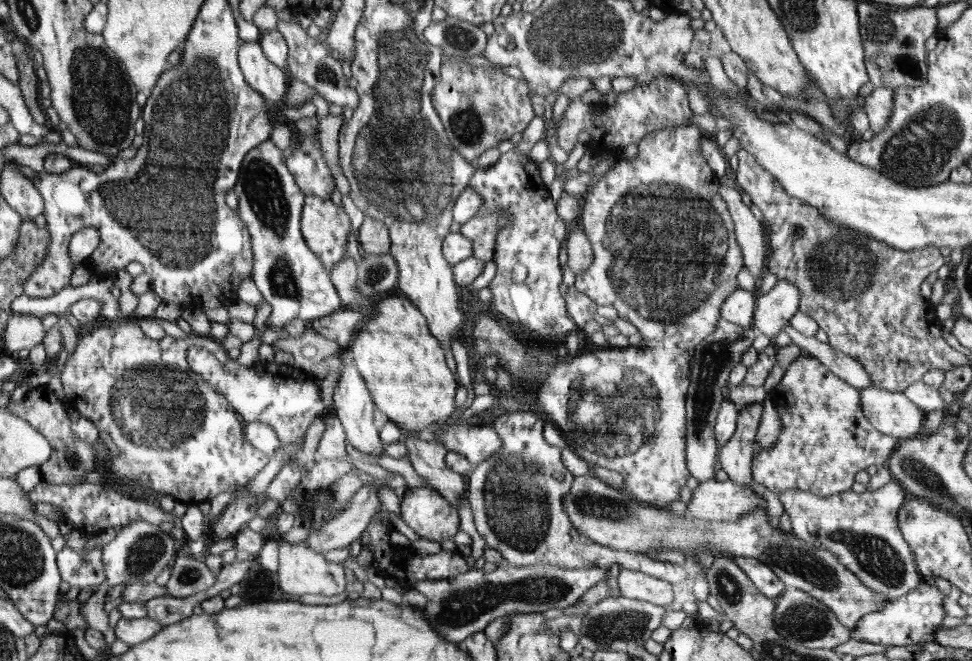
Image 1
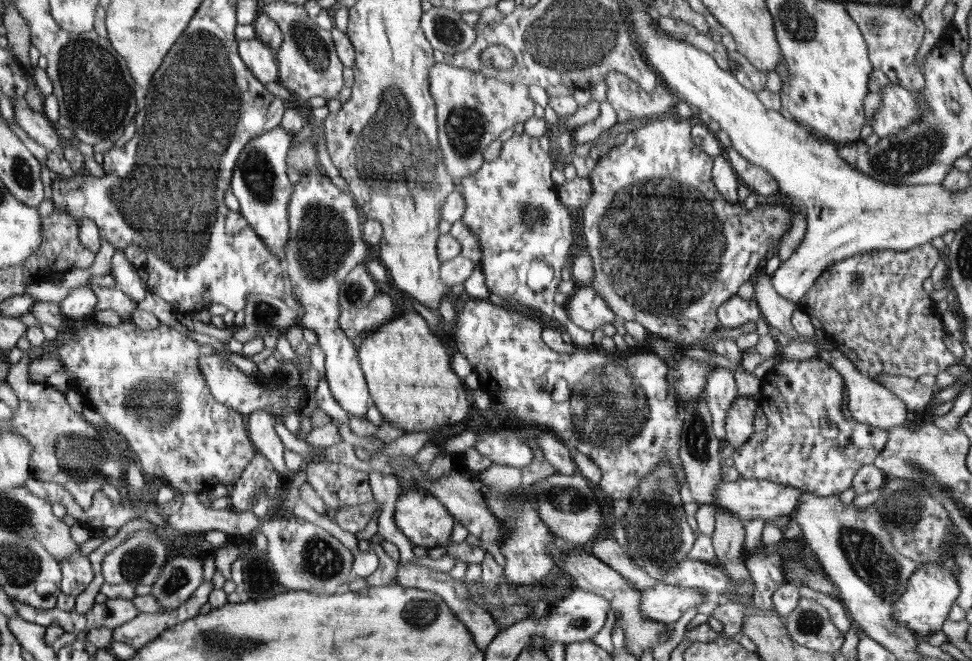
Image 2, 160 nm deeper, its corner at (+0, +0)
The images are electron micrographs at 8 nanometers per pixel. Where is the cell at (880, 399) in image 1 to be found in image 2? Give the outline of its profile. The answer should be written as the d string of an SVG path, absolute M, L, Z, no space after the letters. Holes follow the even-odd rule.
M833 349L826 355L832 367L843 376L845 385L848 388L848 408L850 416L866 426L886 429L903 425L908 414L907 404L904 404L893 392L882 386L877 380L864 376L854 363L839 350Z

